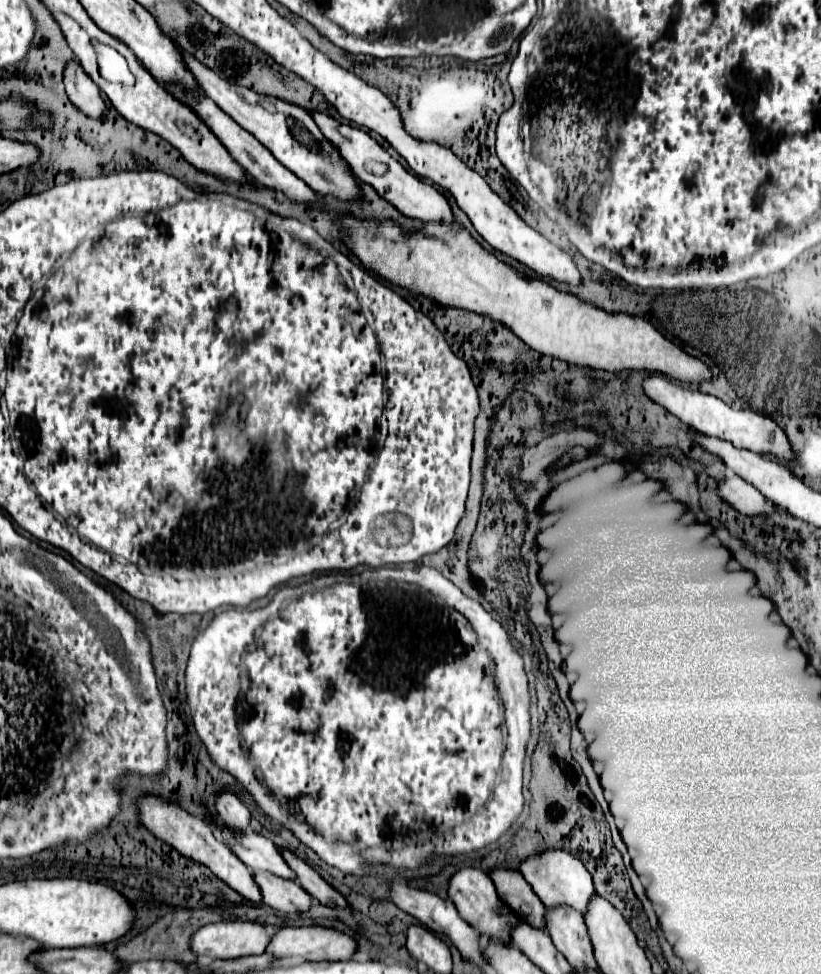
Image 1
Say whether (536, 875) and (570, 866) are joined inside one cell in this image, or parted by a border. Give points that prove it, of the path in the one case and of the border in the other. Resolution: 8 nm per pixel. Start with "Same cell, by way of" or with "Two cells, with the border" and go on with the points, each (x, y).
Same cell, by way of (553, 876)

